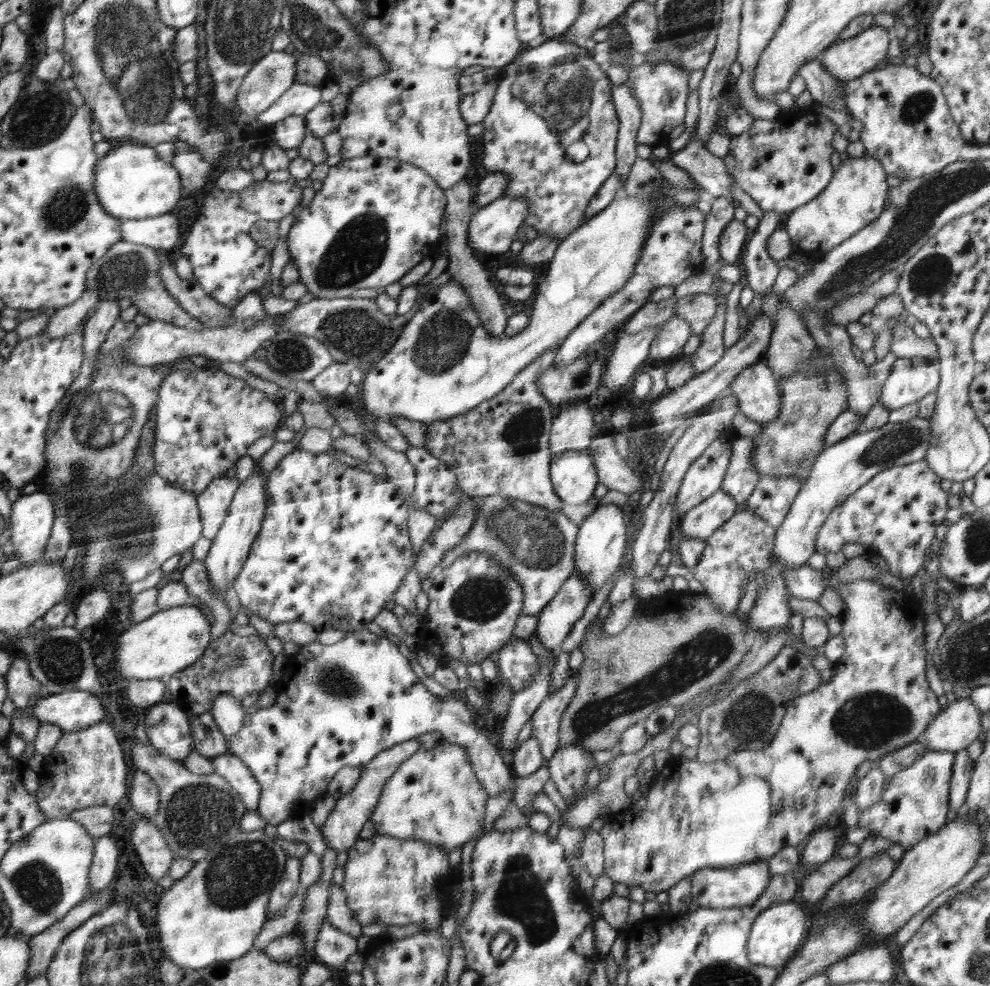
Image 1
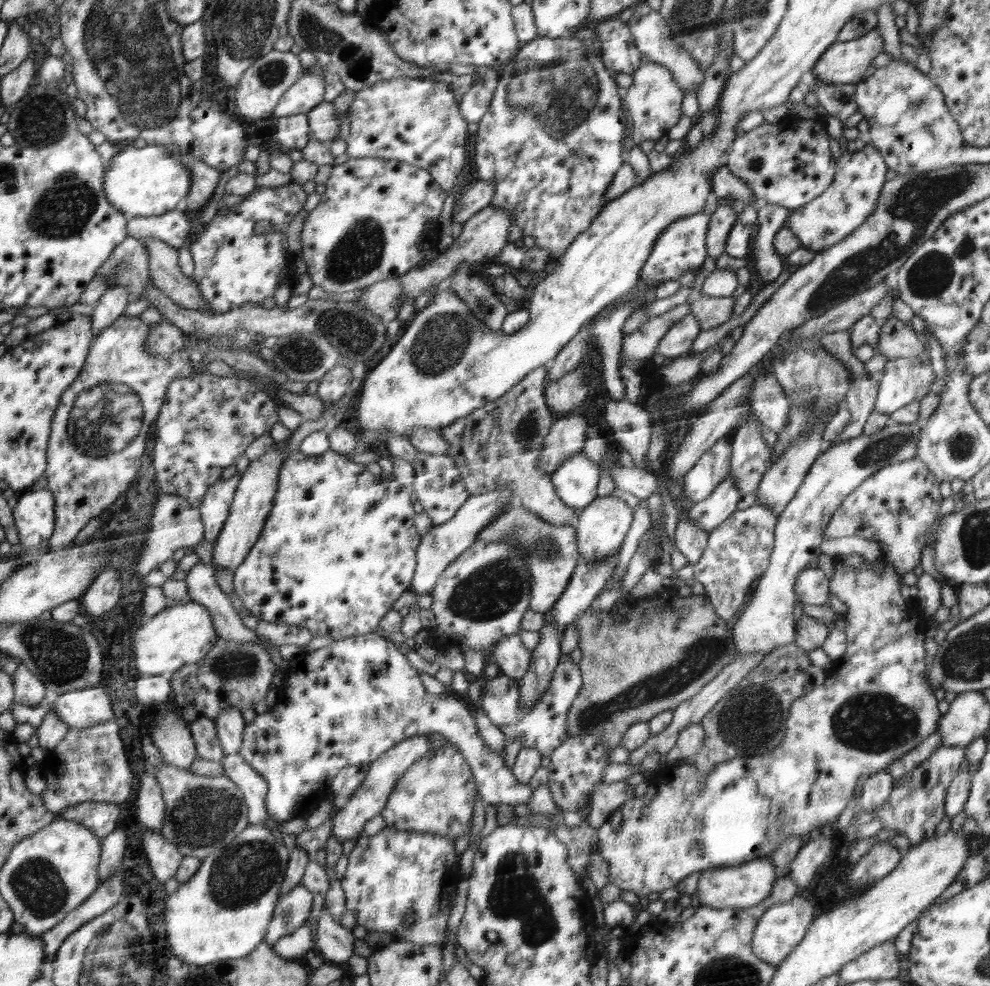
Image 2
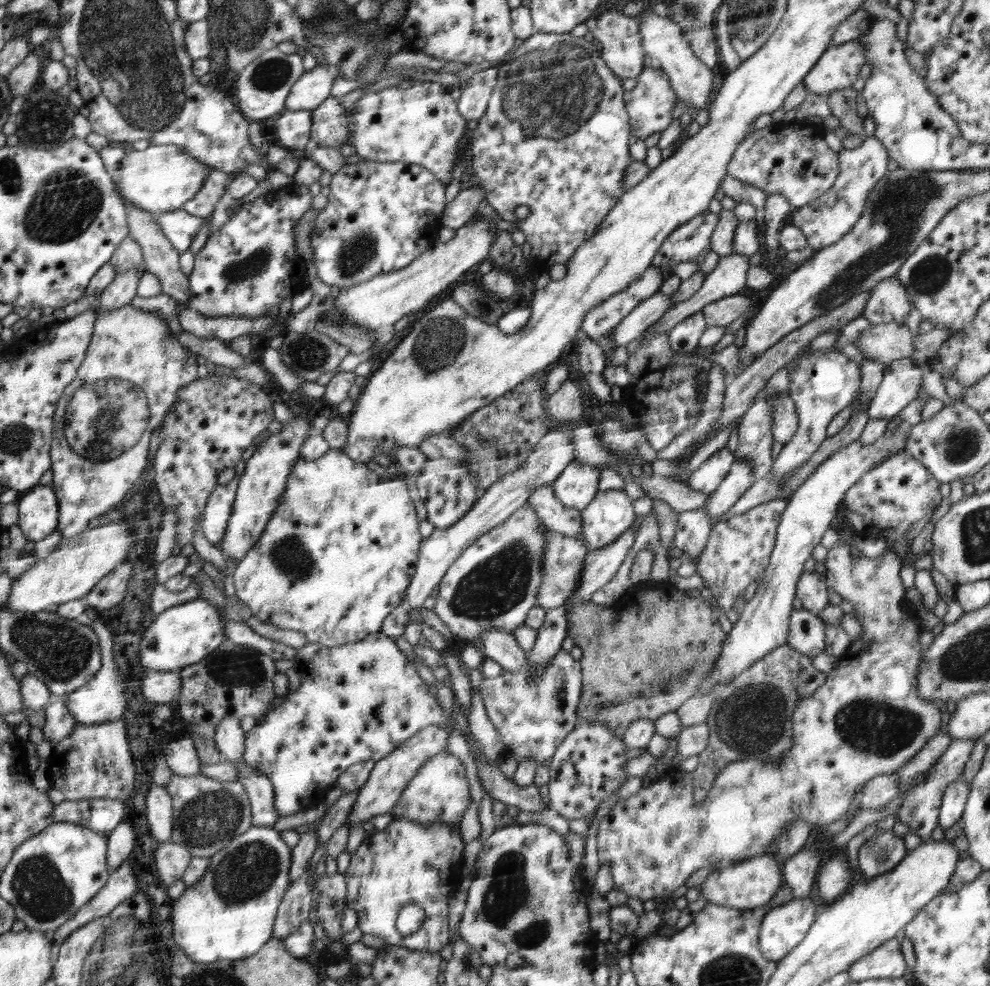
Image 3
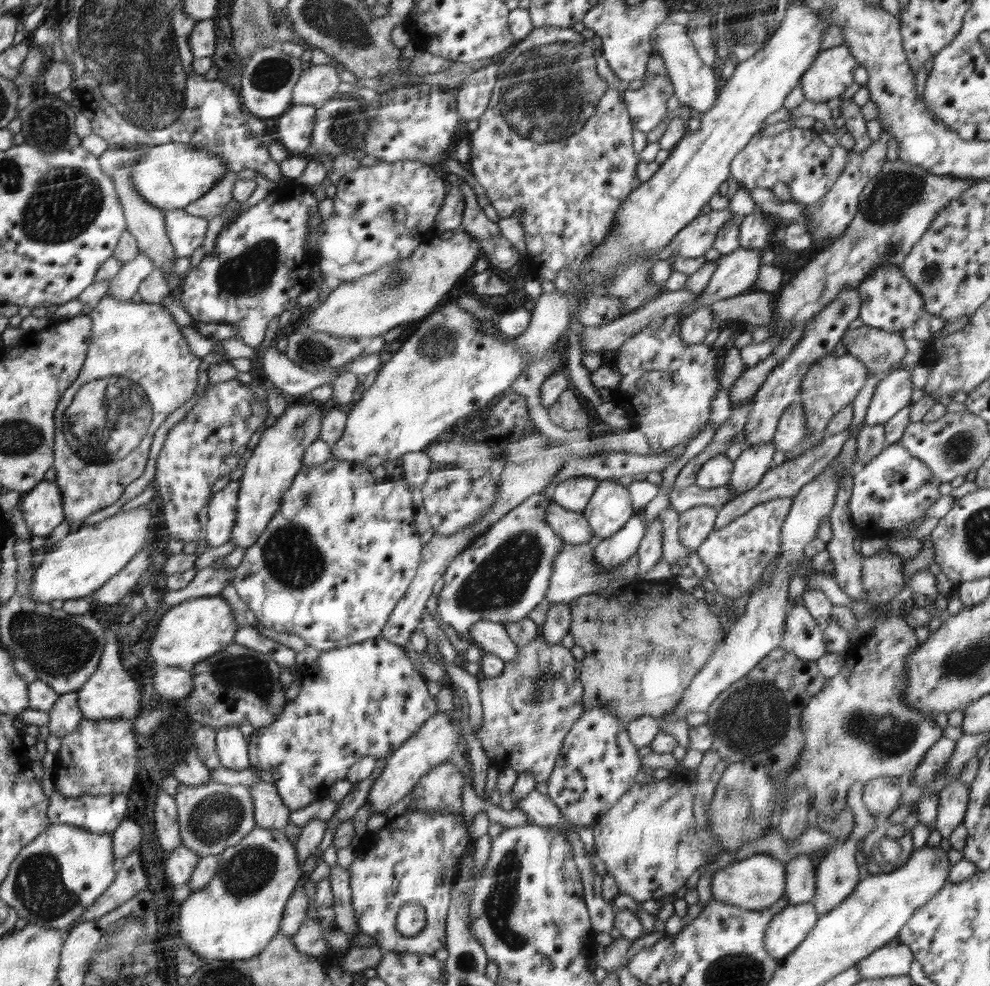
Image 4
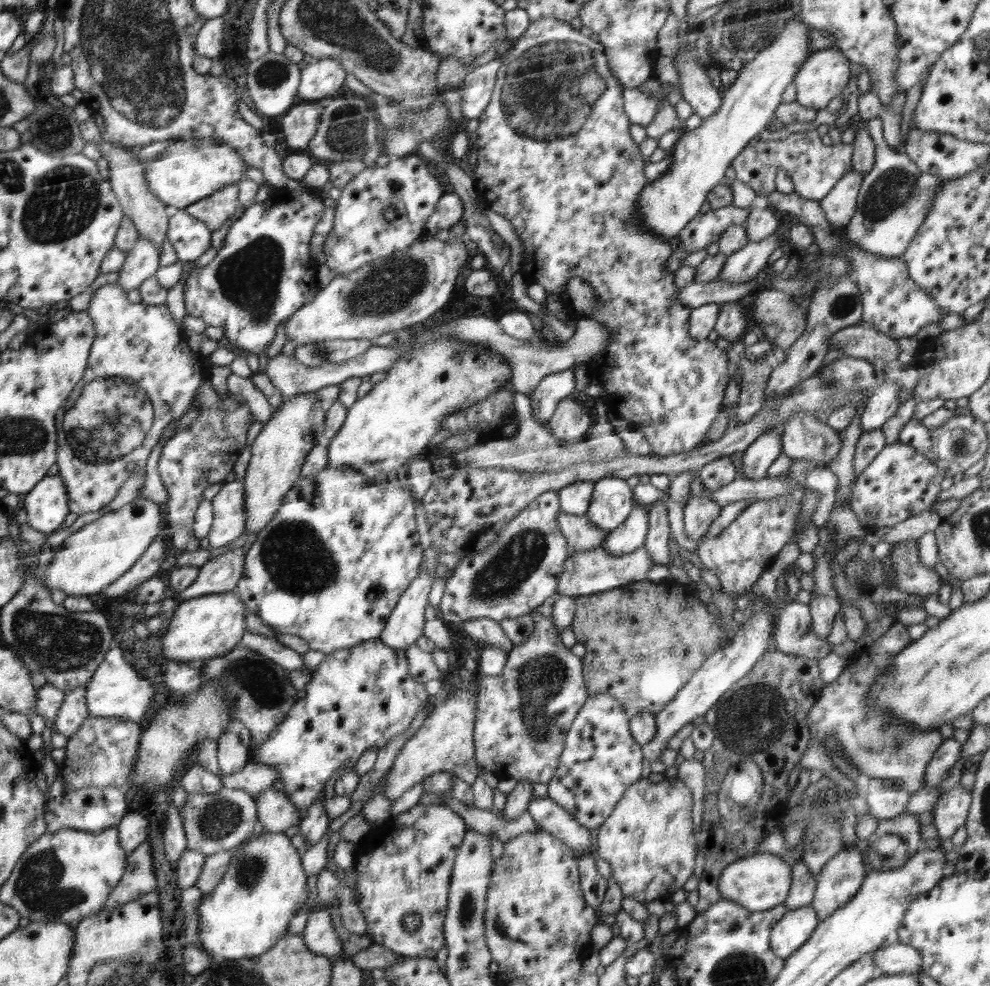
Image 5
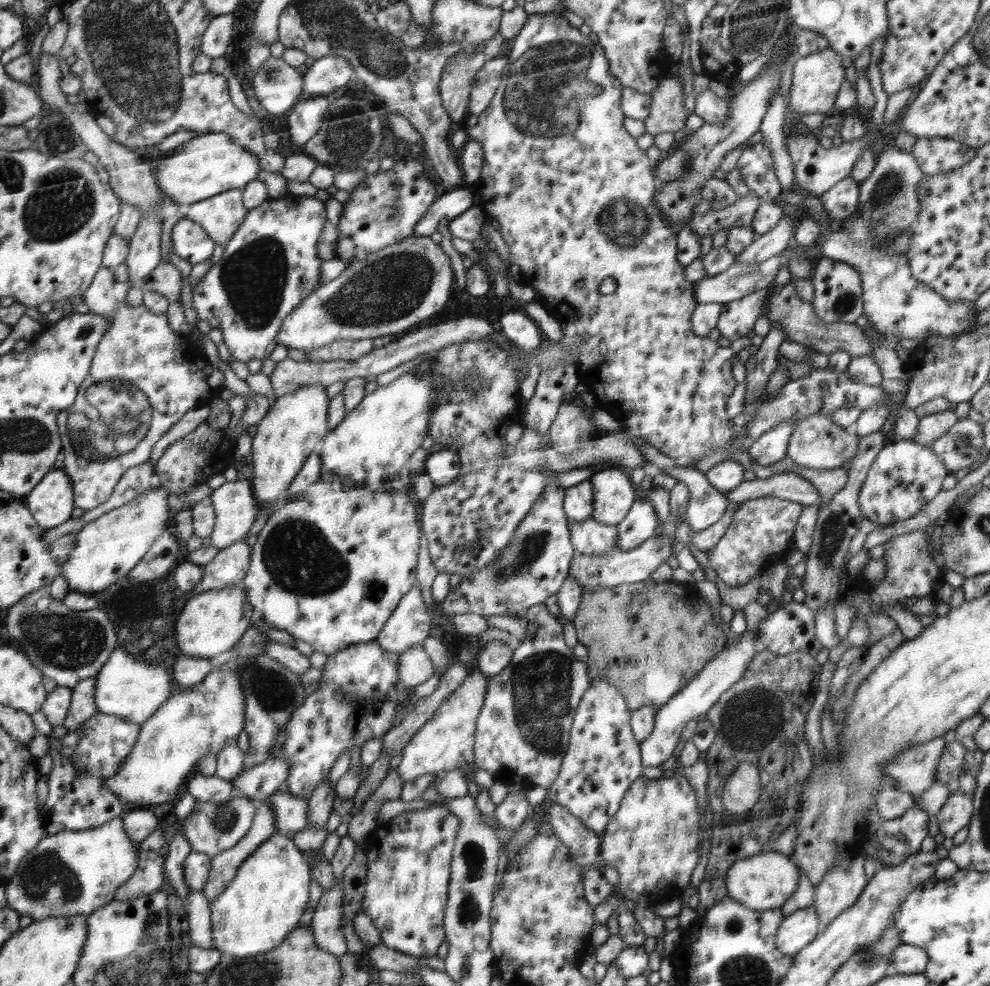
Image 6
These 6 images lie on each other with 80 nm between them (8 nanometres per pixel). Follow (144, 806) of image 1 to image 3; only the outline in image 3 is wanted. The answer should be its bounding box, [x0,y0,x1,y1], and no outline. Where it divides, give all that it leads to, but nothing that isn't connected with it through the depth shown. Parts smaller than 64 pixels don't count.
[145,783,173,843]

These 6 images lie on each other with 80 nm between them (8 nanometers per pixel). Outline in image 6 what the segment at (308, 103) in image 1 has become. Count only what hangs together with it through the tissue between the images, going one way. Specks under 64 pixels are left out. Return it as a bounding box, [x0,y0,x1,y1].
[302,56,354,98]

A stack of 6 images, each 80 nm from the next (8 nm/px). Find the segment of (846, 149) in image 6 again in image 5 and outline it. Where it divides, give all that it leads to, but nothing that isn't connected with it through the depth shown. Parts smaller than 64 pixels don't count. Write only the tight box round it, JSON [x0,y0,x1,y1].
[731,131,853,209]

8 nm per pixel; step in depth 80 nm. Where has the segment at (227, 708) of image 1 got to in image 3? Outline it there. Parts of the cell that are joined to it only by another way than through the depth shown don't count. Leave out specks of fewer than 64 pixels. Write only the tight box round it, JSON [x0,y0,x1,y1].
[215,716,245,761]

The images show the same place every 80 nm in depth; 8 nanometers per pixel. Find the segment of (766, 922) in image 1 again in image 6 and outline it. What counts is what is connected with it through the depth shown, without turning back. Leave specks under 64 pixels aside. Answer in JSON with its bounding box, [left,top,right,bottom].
[776,906,819,957]

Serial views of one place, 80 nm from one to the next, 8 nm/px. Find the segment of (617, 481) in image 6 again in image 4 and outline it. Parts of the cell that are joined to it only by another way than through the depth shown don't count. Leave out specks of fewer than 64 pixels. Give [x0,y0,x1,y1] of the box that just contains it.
[581,480,636,542]

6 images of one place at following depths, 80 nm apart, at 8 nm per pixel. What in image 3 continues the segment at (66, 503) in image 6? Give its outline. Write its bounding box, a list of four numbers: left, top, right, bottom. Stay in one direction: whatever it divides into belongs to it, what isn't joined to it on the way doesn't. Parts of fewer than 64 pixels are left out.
[16,486,58,542]

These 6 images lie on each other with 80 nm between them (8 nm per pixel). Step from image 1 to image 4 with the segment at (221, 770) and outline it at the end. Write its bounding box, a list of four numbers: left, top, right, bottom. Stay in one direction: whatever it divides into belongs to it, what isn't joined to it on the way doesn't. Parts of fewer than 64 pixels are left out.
[249,779,291,829]

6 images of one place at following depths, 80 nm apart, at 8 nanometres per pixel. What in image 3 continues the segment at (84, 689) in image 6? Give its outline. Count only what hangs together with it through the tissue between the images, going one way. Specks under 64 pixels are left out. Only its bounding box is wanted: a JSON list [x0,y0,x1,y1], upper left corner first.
[41,694,78,742]

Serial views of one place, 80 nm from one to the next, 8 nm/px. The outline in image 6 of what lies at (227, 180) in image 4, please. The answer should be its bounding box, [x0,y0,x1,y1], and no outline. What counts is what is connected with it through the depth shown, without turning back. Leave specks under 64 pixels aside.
[184,188,249,244]

